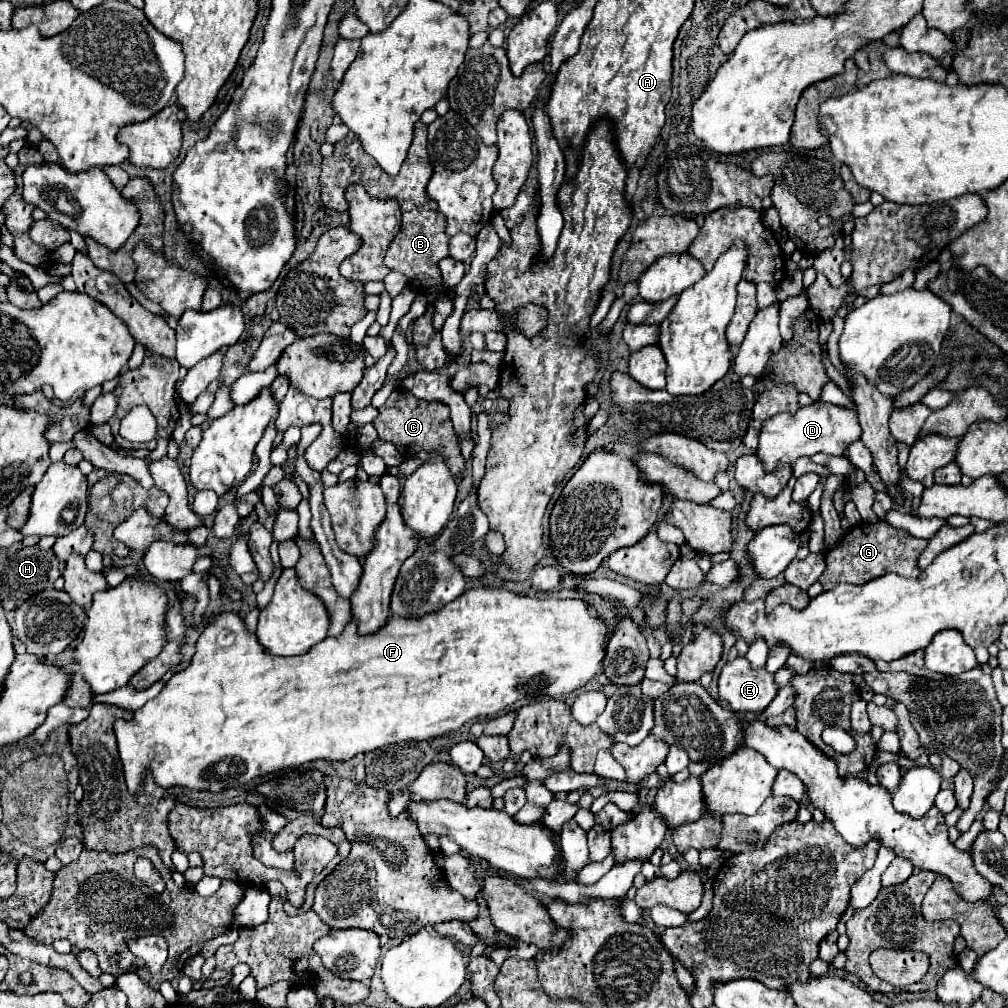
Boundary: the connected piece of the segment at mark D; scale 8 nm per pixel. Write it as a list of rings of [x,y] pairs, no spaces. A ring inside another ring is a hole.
[[[816,401],[808,407],[800,407],[794,415],[780,413],[768,419],[760,433],[760,447],[758,457],[766,471],[772,471],[778,465],[788,465],[790,461],[796,461],[798,457],[806,455],[812,457],[816,453],[828,453],[828,455],[846,455],[846,449],[850,443],[858,441],[862,437],[862,427],[858,423],[858,413],[854,409],[846,409],[834,403]]]

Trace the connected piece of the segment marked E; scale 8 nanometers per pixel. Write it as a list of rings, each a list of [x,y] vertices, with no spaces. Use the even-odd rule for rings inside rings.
[[[736,657],[724,665],[718,687],[720,699],[726,701],[732,711],[750,715],[764,711],[778,693],[774,675],[768,673],[766,667],[752,669],[746,657]]]

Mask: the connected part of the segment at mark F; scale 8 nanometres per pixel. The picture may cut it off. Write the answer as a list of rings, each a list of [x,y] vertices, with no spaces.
[[[468,589],[458,599],[450,601],[442,611],[436,611],[434,615],[424,615],[424,619],[388,619],[386,627],[382,631],[376,631],[374,635],[358,635],[358,623],[354,619],[348,623],[346,631],[338,637],[326,637],[318,645],[314,645],[306,655],[298,655],[294,659],[274,659],[274,655],[266,655],[262,647],[258,647],[258,637],[254,631],[246,629],[244,619],[236,611],[222,611],[216,615],[202,635],[196,641],[196,653],[192,657],[192,663],[174,675],[162,689],[158,697],[148,701],[142,709],[134,711],[132,723],[118,719],[114,725],[114,733],[118,737],[118,751],[124,765],[124,775],[128,789],[132,793],[140,791],[140,783],[146,775],[146,771],[152,773],[154,781],[162,789],[170,787],[186,787],[196,791],[222,791],[228,787],[236,787],[242,783],[248,783],[254,777],[280,771],[284,767],[298,767],[308,761],[316,759],[330,759],[330,761],[348,761],[358,753],[374,751],[382,745],[396,743],[396,741],[408,741],[408,739],[432,739],[450,731],[460,729],[466,721],[476,717],[488,717],[496,715],[498,711],[506,709],[508,705],[516,703],[518,699],[540,699],[540,697],[566,697],[574,689],[586,685],[594,673],[600,669],[600,663],[604,659],[604,645],[608,641],[608,627],[606,623],[592,615],[588,605],[580,599],[536,599],[526,595],[516,595],[508,589]]]

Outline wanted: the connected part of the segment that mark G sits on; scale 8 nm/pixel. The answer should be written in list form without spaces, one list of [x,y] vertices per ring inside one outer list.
[[[878,521],[874,525],[860,523],[852,527],[842,537],[838,547],[826,555],[826,571],[820,575],[818,581],[824,585],[824,589],[834,589],[838,583],[864,585],[890,571],[902,577],[916,579],[922,573],[918,567],[918,555],[926,549],[926,545],[928,543],[924,539],[916,539],[910,533],[894,529],[884,521]]]

